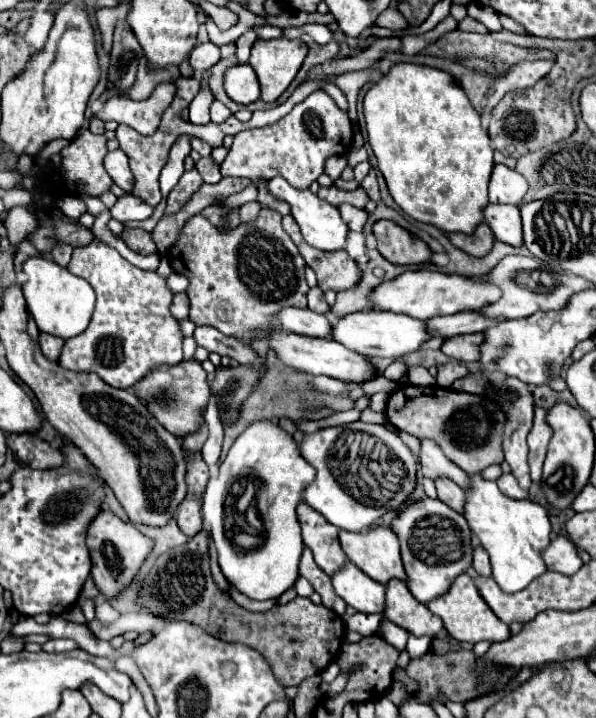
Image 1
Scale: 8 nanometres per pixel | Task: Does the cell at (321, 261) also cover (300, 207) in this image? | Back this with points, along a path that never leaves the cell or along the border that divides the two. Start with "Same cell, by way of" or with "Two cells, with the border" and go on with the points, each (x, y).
Two cells, with the border (290, 214), (300, 228), (301, 238), (304, 238), (304, 241), (309, 243), (309, 246), (316, 247), (317, 250), (329, 252), (345, 250)

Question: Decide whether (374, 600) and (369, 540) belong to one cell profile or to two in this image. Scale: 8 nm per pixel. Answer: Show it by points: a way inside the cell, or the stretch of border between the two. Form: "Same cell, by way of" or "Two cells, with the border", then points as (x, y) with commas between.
Two cells, with the border (347, 560), (354, 563), (358, 569), (364, 571), (374, 581), (385, 584)

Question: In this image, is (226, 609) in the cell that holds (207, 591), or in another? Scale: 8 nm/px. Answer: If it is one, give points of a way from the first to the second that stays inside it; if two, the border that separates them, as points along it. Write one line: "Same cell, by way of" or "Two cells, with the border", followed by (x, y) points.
Same cell, by way of (216, 599)

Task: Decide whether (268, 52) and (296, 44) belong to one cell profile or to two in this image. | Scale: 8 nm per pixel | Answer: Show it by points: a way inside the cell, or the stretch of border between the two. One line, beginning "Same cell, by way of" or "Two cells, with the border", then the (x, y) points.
Same cell, by way of (274, 62)

